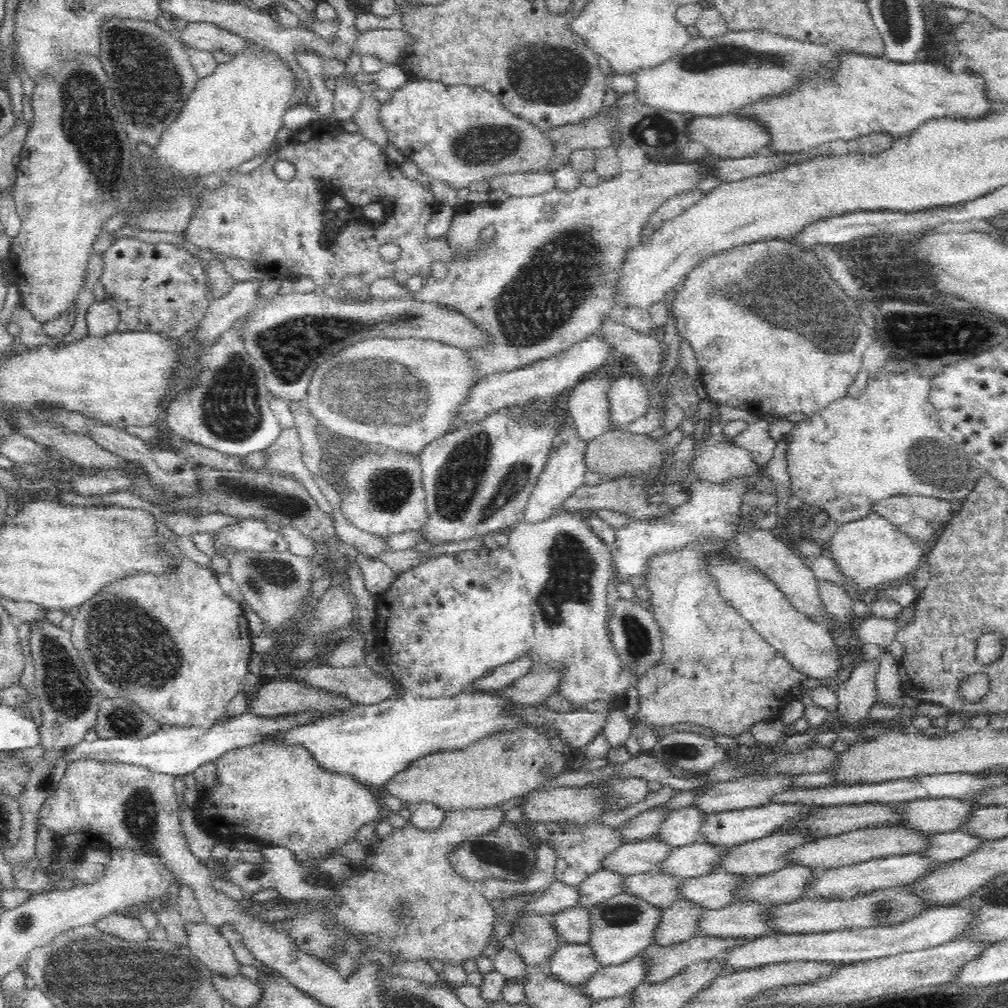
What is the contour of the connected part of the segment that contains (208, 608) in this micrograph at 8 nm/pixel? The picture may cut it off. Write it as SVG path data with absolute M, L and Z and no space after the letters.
M163 540L162 549L168 549L168 553L172 553L174 557L180 559L180 570L176 573L166 573L165 575L152 575L152 573L140 573L136 576L126 577L121 581L116 581L106 588L104 592L100 592L98 596L94 596L92 600L88 600L84 606L80 606L80 614L74 622L71 629L72 642L76 650L80 653L83 665L87 668L89 678L92 684L101 693L102 699L109 698L126 698L132 701L132 704L140 707L146 714L157 720L161 725L191 727L196 726L202 729L212 728L225 714L230 701L238 694L244 684L244 678L248 674L248 662L250 662L250 654L252 654L252 637L248 624L244 616L244 610L235 600L224 594L222 587L219 585L217 574L214 571L201 568L196 562L185 558L185 556L176 548L172 541Z

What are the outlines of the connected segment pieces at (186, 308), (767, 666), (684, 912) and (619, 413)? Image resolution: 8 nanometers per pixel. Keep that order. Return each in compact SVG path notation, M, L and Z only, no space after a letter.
M131 237L118 238L103 252L103 271L99 280L106 289L107 301L119 312L118 333L150 331L181 337L202 322L210 304L206 298L210 291L202 260L168 243L150 244Z
M688 546L680 552L660 554L650 562L645 577L651 592L652 613L664 635L664 652L661 663L637 682L637 711L631 722L633 727L654 728L688 723L738 738L756 723L780 716L784 707L793 700L790 687L801 683L803 677L780 652L753 630L726 599L720 597L716 581L704 570L702 556L700 549Z
M684 900L671 904L663 910L662 920L657 928L655 939L658 945L671 947L702 936L699 932L699 922L703 919L706 908Z
M621 378L620 380L613 380L610 388L608 388L608 405L610 405L610 424L612 428L626 428L631 422L636 419L640 419L640 416L644 416L650 408L650 400L648 400L649 390L644 390L644 386L634 380L634 378Z

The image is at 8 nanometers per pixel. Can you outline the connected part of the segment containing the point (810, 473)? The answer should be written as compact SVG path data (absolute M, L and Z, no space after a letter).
M878 372L874 378L870 378L867 387L859 399L851 399L850 395L846 395L844 400L837 400L830 406L827 406L819 413L813 414L805 421L800 421L797 427L787 440L792 443L787 450L788 472L792 483L792 493L794 499L808 503L810 505L820 505L824 511L830 515L830 524L824 530L810 532L806 539L814 543L818 543L821 547L827 547L828 543L834 537L836 530L848 522L854 522L858 519L866 518L874 514L874 505L886 498L894 498L894 496L932 496L940 500L948 500L950 502L965 501L976 487L979 477L985 473L985 470L976 462L972 461L970 456L958 448L955 440L941 430L937 417L937 410L929 401L931 393L931 381L926 376L916 375L916 373L891 374Z

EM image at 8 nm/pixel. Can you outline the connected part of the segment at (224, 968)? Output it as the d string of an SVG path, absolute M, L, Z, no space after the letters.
M210 923L185 924L187 942L192 954L214 975L236 978L242 964L238 961L230 943L222 936L218 927Z

